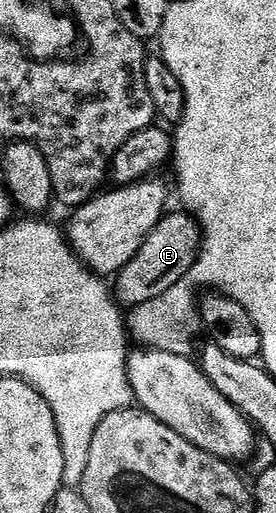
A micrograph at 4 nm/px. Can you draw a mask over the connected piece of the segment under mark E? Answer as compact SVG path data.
M183 209L178 210L164 214L161 222L147 235L137 257L133 257L129 265L122 267L119 274L114 276L113 294L124 308L145 305L145 301L161 297L165 289L173 289L173 285L177 285L177 281L181 281L181 277L193 269L203 249L203 228L194 215Z

